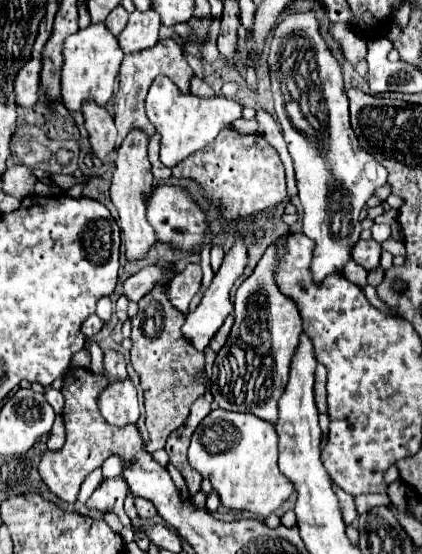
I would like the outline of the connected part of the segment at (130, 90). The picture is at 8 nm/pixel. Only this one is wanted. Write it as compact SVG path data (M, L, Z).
M172 38L158 42L154 48L146 50L146 52L136 52L136 54L124 56L124 62L122 62L122 68L120 68L120 90L114 96L114 110L116 110L114 120L116 120L116 128L118 128L118 140L116 140L118 144L130 132L130 128L142 128L142 130L148 132L148 136L154 134L154 126L148 122L146 112L144 112L144 98L148 94L148 86L152 84L152 80L158 74L164 74L170 80L174 80L174 84L178 84L182 88L182 92L190 90L188 80L194 72L186 62L180 44L176 44Z

